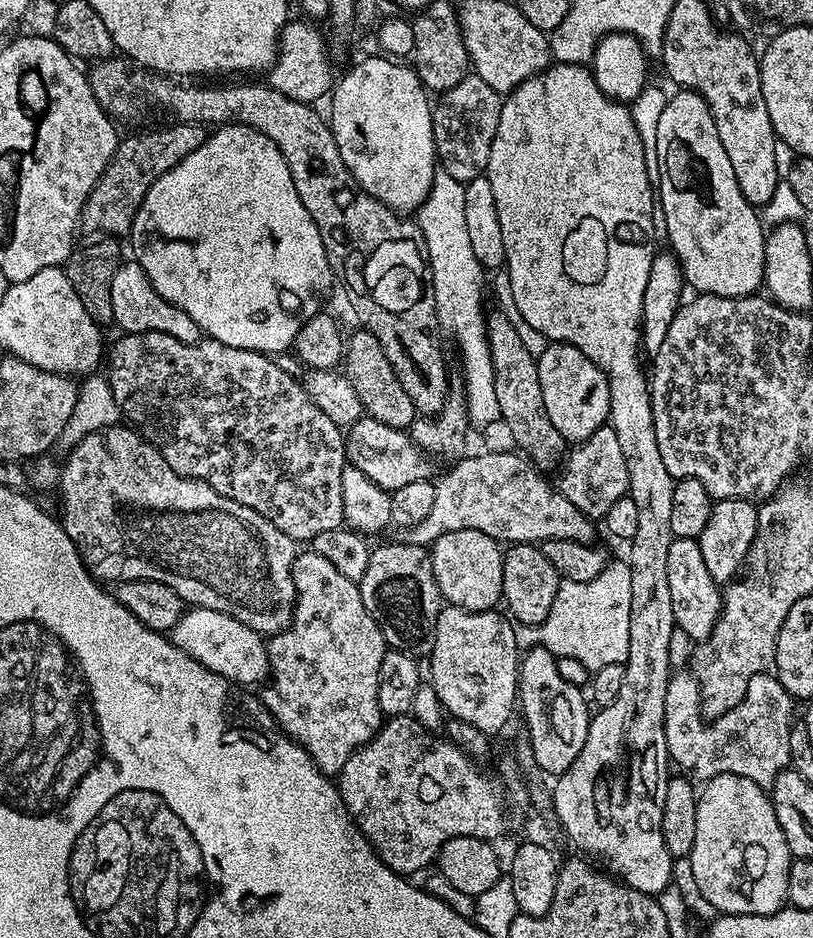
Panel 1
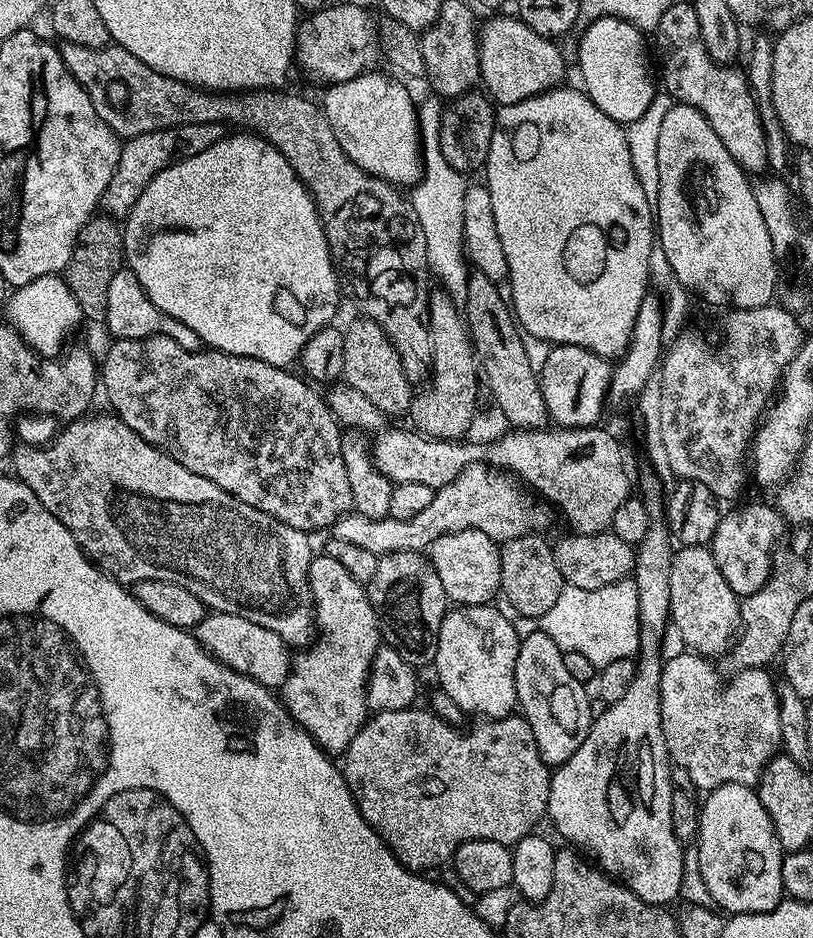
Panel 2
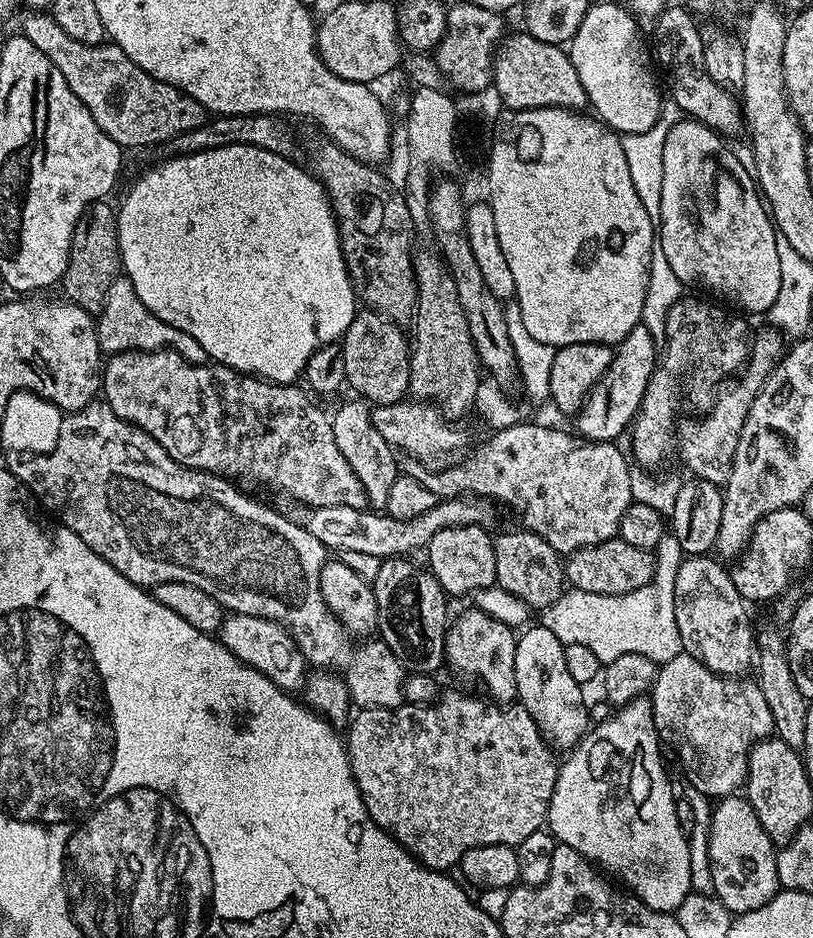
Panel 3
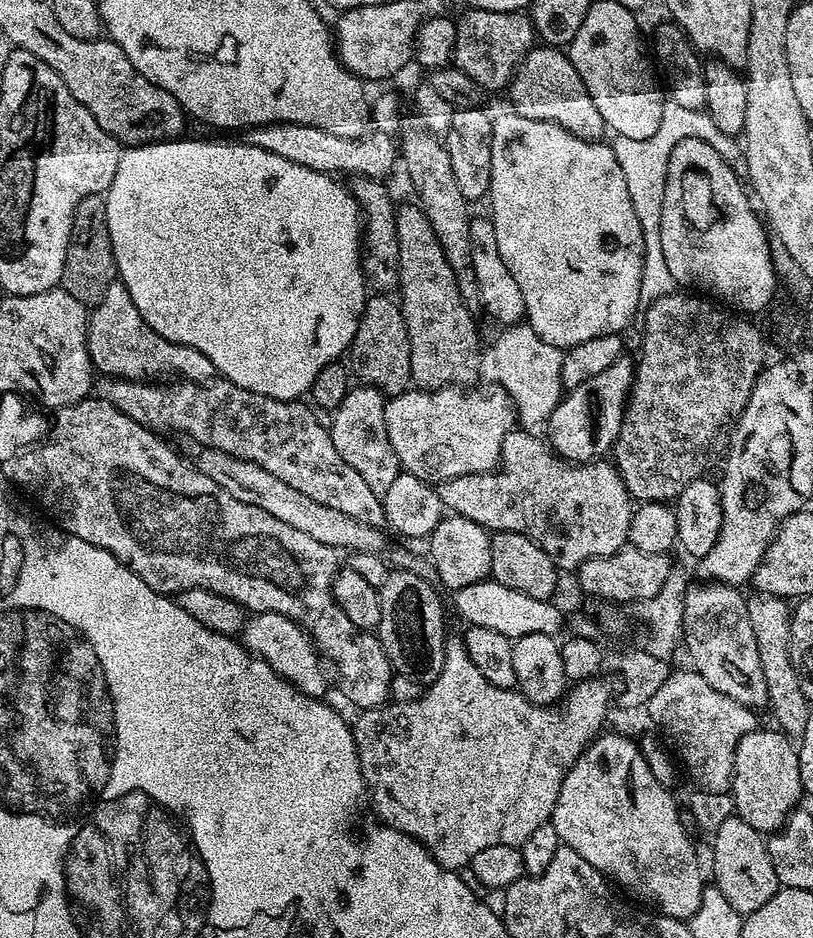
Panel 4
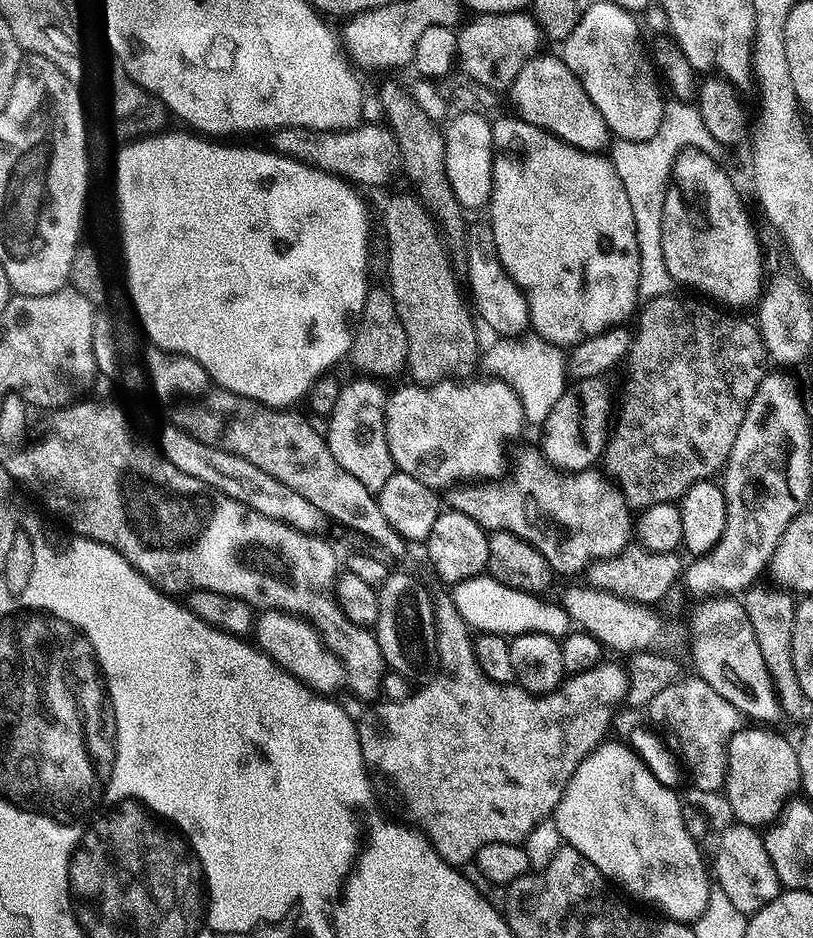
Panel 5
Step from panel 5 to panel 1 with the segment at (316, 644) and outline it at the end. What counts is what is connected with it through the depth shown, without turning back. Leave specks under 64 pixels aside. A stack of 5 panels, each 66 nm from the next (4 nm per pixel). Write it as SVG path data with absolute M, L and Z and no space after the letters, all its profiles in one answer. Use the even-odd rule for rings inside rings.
M189 607L172 627L170 639L173 646L190 654L194 662L202 662L206 670L222 674L222 678L226 678L232 684L258 686L267 681L270 675L265 637L250 630L250 626L238 622L238 618L230 618L230 614L222 614L209 608Z

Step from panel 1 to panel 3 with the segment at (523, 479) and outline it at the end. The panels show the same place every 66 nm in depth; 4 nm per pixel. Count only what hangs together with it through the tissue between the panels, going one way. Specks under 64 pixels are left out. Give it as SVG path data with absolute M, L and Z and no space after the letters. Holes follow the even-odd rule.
M462 495L452 500L440 500L426 514L410 520L399 520L387 514L381 514L368 508L355 508L345 504L309 508L293 507L290 519L301 524L318 542L324 544L325 549L336 548L337 553L354 550L361 554L374 554L381 558L393 556L407 557L419 550L427 549L430 538L438 534L438 530L446 530L450 526L466 526L479 524L481 528L491 529L496 520L497 505L483 496Z

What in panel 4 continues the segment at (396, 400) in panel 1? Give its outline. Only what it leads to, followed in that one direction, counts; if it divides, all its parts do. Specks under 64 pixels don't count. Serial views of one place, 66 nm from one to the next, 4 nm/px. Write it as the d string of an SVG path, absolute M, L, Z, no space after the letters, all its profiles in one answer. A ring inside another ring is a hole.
M369 295L364 302L364 309L358 322L358 330L349 344L349 367L362 379L365 385L379 389L384 395L394 397L398 393L407 391L411 385L410 370L410 342L406 332L404 315L400 312L400 305L391 295Z

